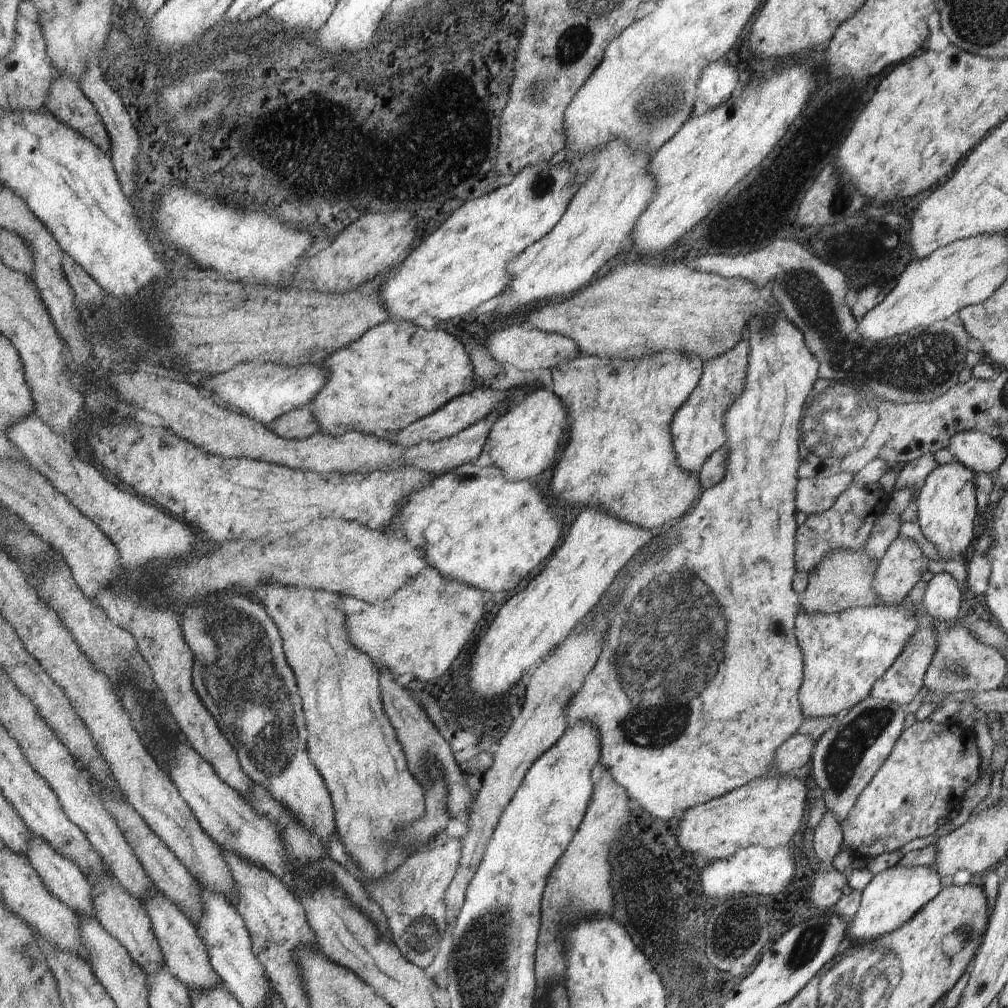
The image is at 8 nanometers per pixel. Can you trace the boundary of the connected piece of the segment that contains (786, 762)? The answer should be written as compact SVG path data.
M795 734L773 752L773 772L782 775L789 771L796 772L811 759L814 742L807 740L804 734Z

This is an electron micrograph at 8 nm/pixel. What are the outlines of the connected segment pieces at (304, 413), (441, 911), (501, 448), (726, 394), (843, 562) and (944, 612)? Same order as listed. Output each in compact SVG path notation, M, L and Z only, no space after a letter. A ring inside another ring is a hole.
M305 405L274 420L272 429L284 439L304 439L320 432L310 405Z
M334 831L334 840L328 849L328 854L338 863L344 866L344 868L349 870L349 873L352 873L353 876L357 877L362 884L365 884L365 889L369 888L368 892L371 894L373 892L373 902L377 902L379 906L381 906L381 910L385 912L385 916L387 916L387 922L389 922L389 932L391 932L392 940L396 943L396 946L399 948L399 951L402 953L402 956L405 956L405 959L408 962L411 962L413 965L419 966L420 968L427 968L427 966L431 966L433 962L435 962L435 956L439 954L439 950L441 950L441 944L443 944L443 938L445 938L445 932L447 932L447 906L445 904L445 900L447 899L447 892L449 886L452 884L452 881L455 879L457 875L462 857L463 857L463 844L460 838L453 838L453 836L449 836L444 831L439 832L433 840L429 843L426 843L425 846L421 846L421 850L417 850L407 862L405 862L405 868L401 868L399 872L397 872L397 876L395 874L390 875L387 879L383 880L383 882L371 882L371 880L365 880L363 876L361 876L361 872L359 872L359 868L353 864L353 860L351 860L351 856L347 856L347 850L345 850L345 846L341 844L341 840L339 840L339 834L335 836Z
M543 388L531 392L521 403L511 406L507 414L501 415L496 420L496 424L489 431L489 438L477 463L481 467L500 468L504 472L505 478L513 482L527 480L529 474L531 474L531 478L541 476L557 460L563 432L568 432L568 414L563 400L554 391L550 392Z
M744 331L740 335L740 343L735 344L734 348L722 356L715 356L712 360L703 362L703 371L696 391L689 396L689 400L679 408L673 418L671 436L675 454L681 462L681 468L685 468L689 474L697 474L705 460L725 445L725 410L739 398L744 388L745 366L748 364L750 347L747 333Z
M831 550L825 552L821 562L808 572L805 590L799 596L800 609L805 614L833 614L859 606L876 606L877 596L873 594L871 582L873 572L877 568L877 560L871 560L865 550L849 552L849 550Z
M935 574L926 583L921 606L935 624L955 621L963 594L949 574Z

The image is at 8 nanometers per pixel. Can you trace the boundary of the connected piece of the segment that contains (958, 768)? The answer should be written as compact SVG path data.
M949 718L943 724L935 724L928 719L915 721L901 732L893 750L884 764L875 772L869 784L857 798L849 816L841 822L841 848L850 850L855 858L869 859L883 853L898 850L915 838L933 835L937 820L946 811L955 810L963 800L965 790L974 784L980 765L979 750L975 745L975 728L963 728Z

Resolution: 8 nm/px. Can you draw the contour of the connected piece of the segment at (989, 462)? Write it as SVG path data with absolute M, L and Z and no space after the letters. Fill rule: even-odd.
M975 430L957 432L945 446L953 460L977 475L983 472L994 477L1006 454L1003 444Z

